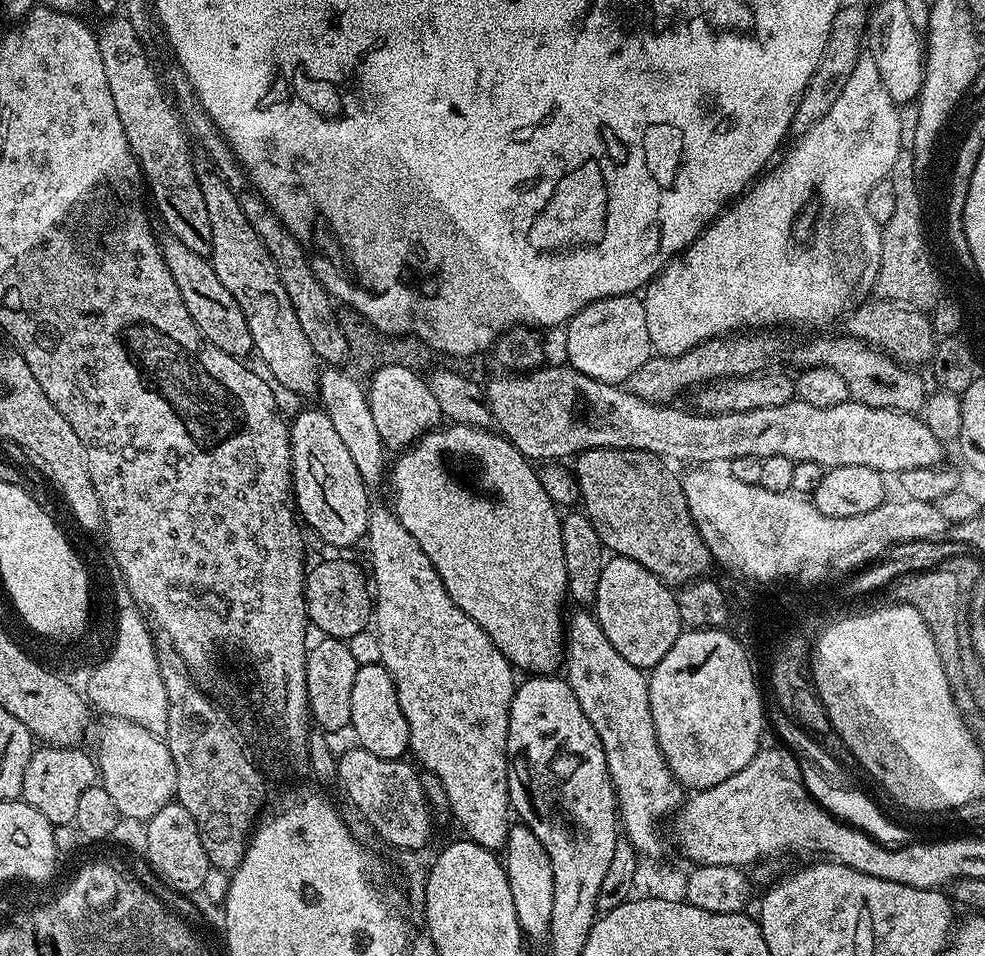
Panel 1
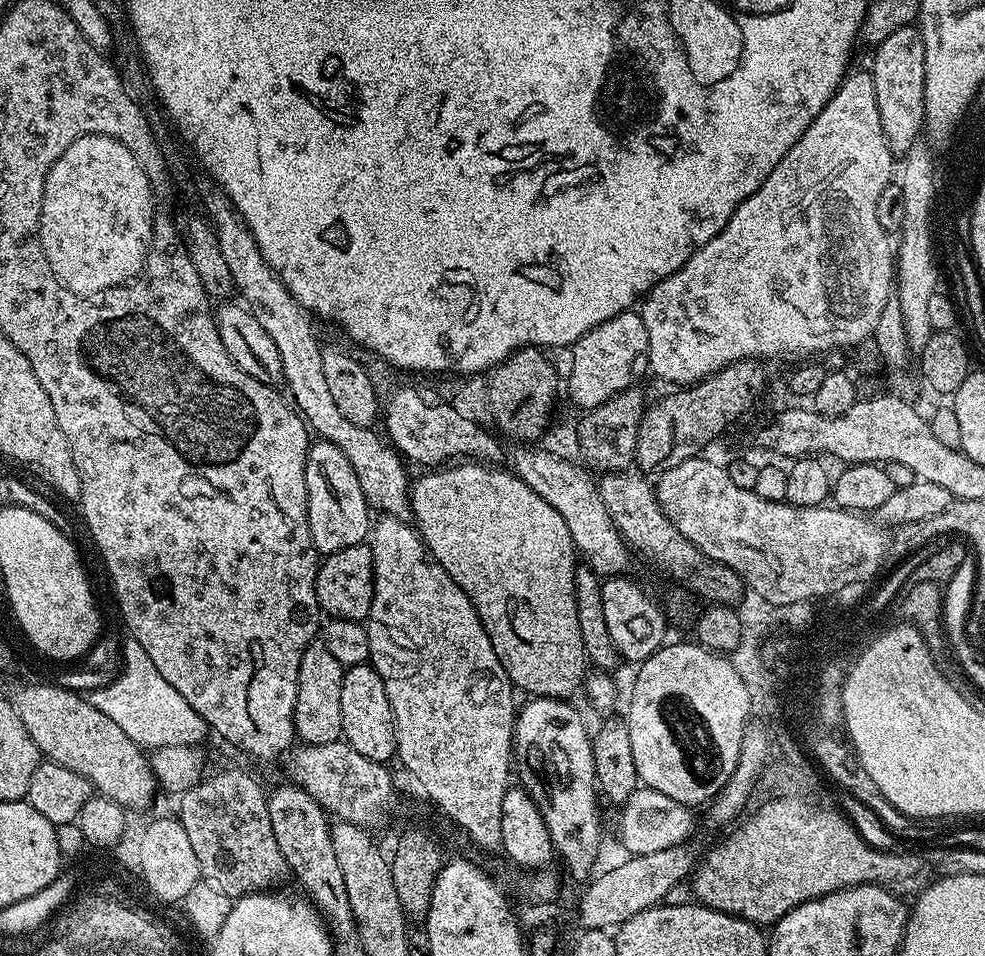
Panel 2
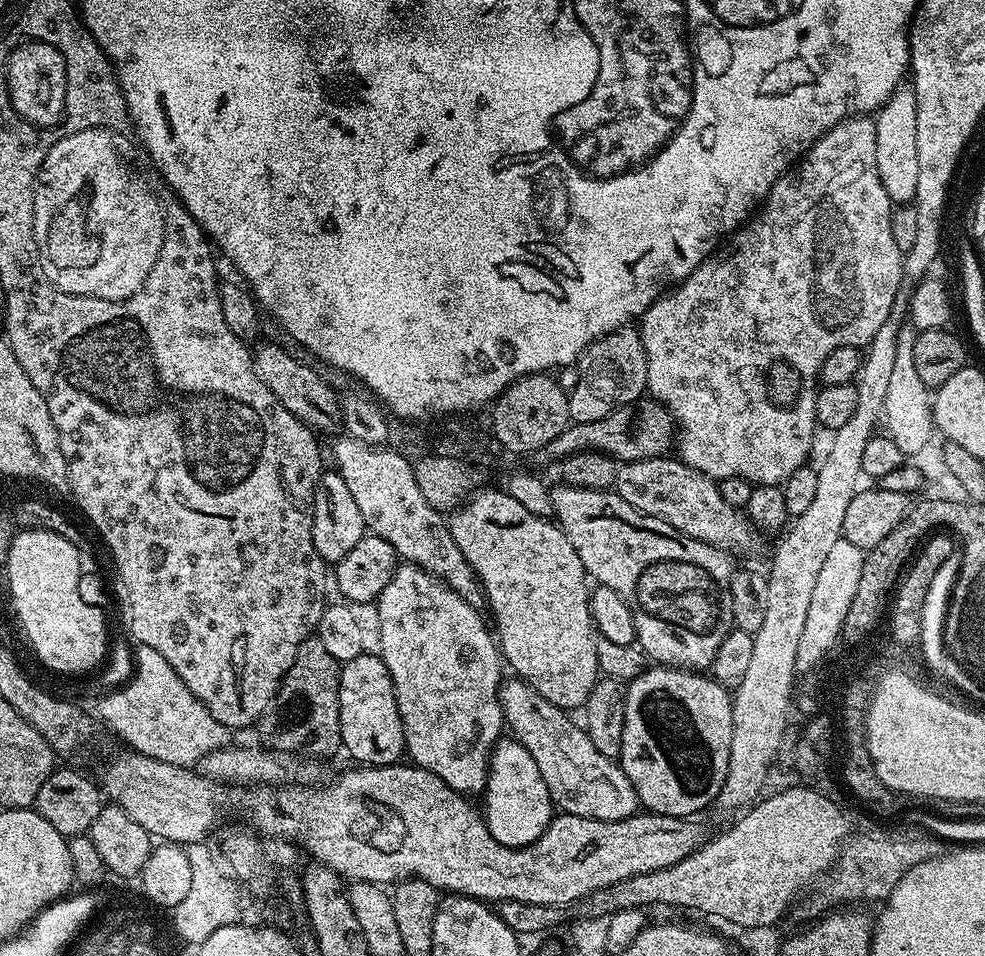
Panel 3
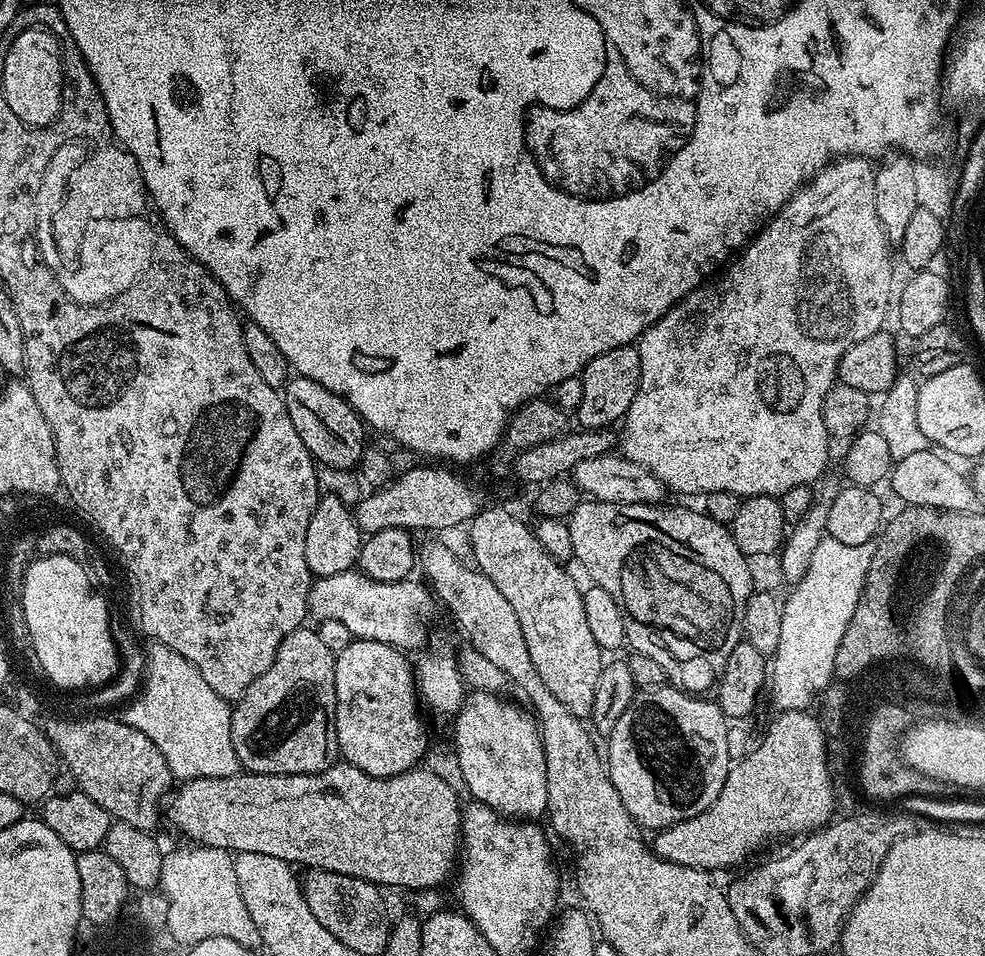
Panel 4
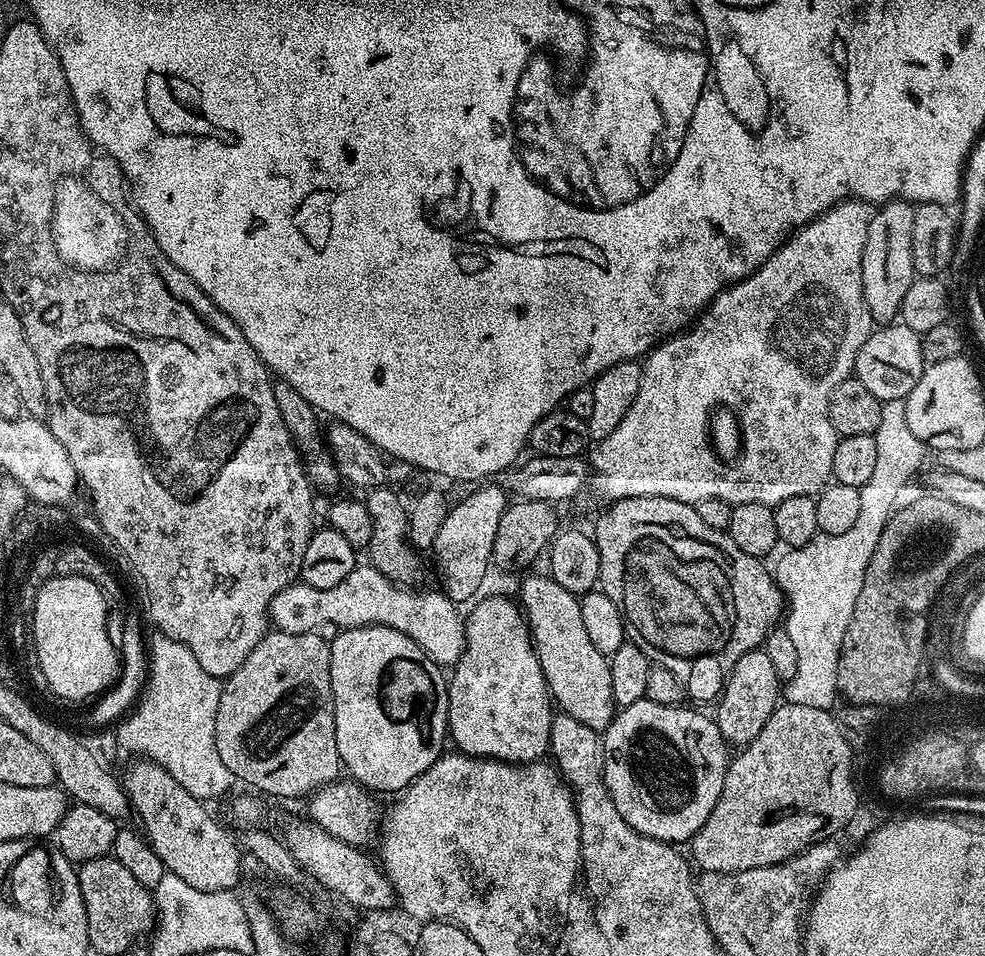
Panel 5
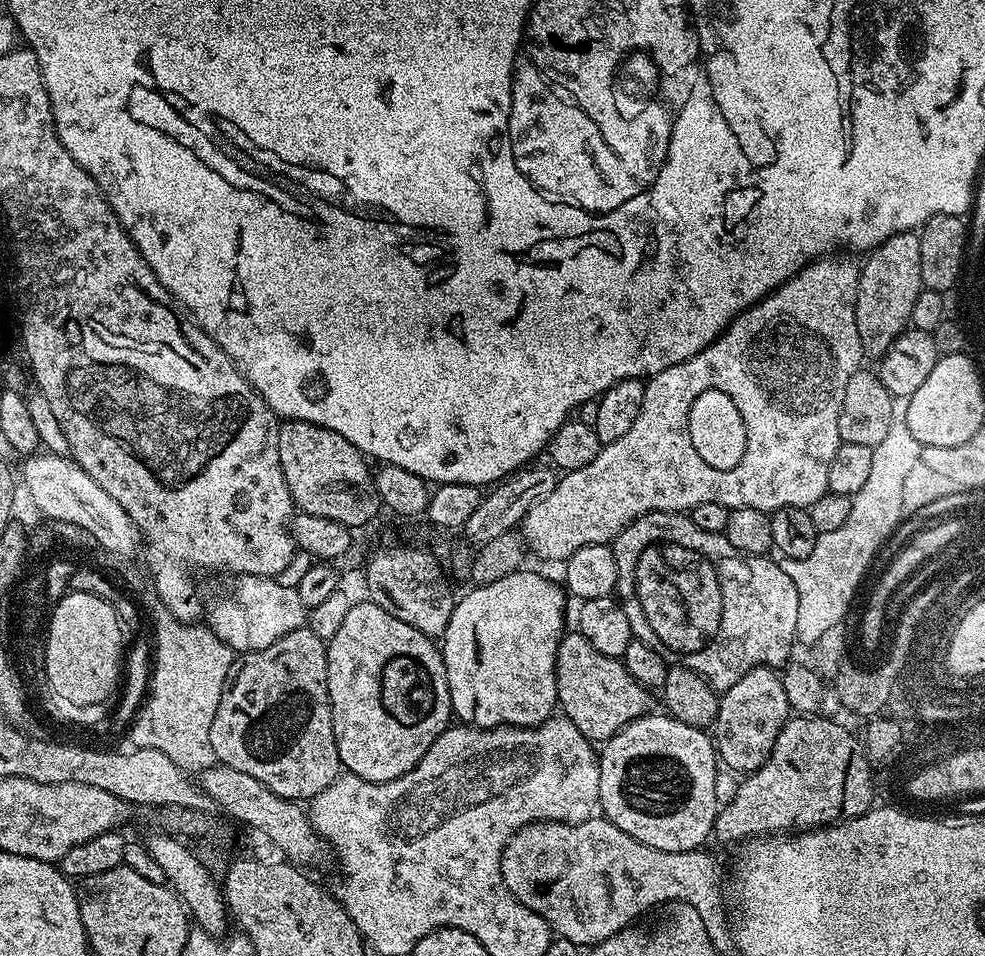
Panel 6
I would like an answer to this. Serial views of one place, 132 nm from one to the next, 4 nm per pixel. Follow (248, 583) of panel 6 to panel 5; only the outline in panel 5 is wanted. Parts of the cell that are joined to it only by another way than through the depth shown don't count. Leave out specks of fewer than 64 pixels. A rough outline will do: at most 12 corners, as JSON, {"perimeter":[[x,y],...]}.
{"perimeter":[[371,563],[338,586],[297,582],[272,599],[286,634],[390,626],[434,663],[464,653],[465,617]]}

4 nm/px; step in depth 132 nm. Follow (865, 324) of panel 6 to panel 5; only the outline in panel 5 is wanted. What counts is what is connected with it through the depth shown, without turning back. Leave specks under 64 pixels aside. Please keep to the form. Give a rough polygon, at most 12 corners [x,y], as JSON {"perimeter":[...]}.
{"perimeter":[[916,205],[868,217],[862,286],[873,321],[899,317],[914,270]]}

